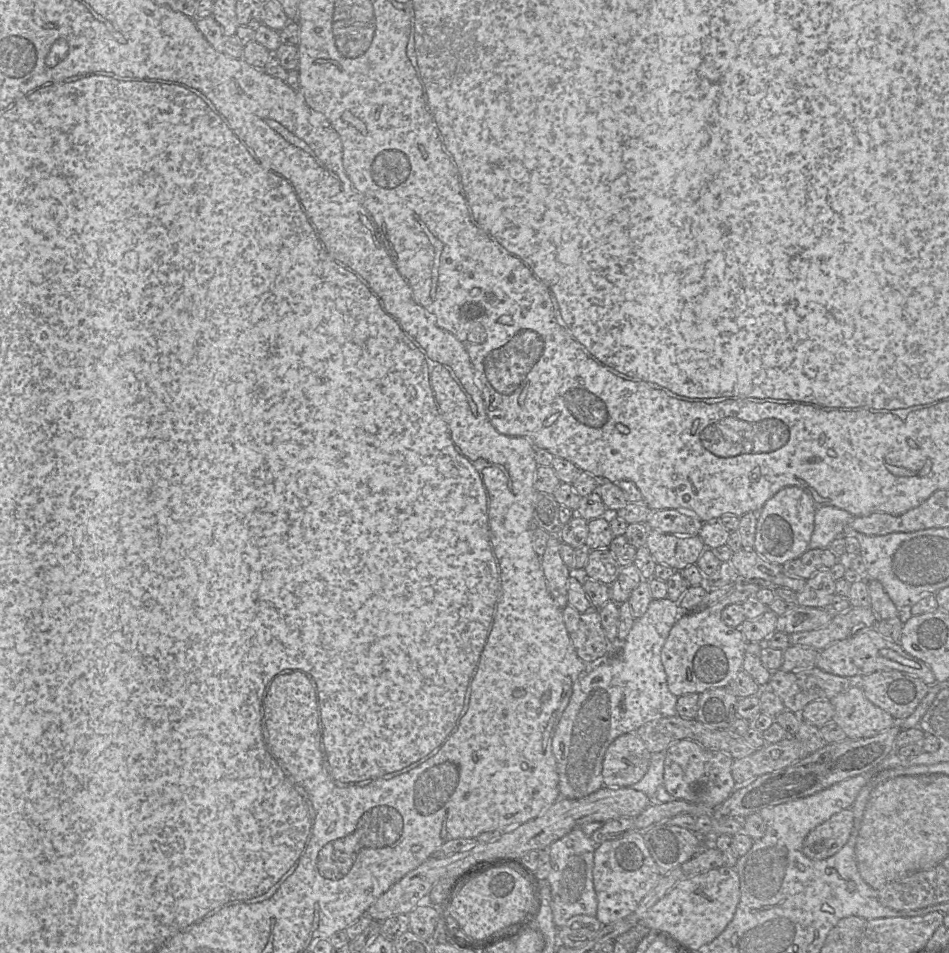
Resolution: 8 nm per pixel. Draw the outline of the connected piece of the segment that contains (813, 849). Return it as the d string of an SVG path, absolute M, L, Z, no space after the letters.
M850 808L833 815L806 836L804 855L812 860L833 856L848 842L853 826L854 814Z

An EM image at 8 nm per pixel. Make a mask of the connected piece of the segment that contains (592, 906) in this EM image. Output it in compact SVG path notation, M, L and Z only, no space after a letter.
M581 828L572 830L548 847L551 871L548 875L552 895L552 913L555 925L559 928L573 916L597 914L598 900L593 884L594 854L597 845Z

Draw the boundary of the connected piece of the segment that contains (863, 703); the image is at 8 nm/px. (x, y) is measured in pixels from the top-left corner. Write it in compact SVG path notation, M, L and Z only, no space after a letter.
M859 685L851 686L830 701L834 708L833 721L848 739L876 736L899 722L870 702Z

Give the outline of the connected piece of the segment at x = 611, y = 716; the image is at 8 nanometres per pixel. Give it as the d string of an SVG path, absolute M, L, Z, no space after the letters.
M669 598L653 599L650 605L648 606L648 609L644 613L644 615L640 617L639 619L635 620L625 640L619 641L617 638L617 640L611 641L612 652L610 656L606 656L601 661L598 661L595 664L589 664L590 667L588 671L585 674L583 674L579 678L579 680L576 682L575 689L572 693L570 701L559 720L559 723L557 725L557 728L555 730L555 733L552 739L552 752L557 763L557 770L558 770L558 775L559 775L560 798L581 799L598 791L600 788L604 786L603 777L602 777L602 769L603 769L602 764L604 760L604 755L609 745L617 737L623 734L627 734L627 733L636 733L636 730L639 727L655 719L678 715L677 710L676 710L678 697L672 694L668 688L667 675L666 675L666 672L665 672L665 669L661 660L661 652L672 627L678 620L678 618L684 613L688 613L688 612L682 610L678 602L674 602L670 600Z

